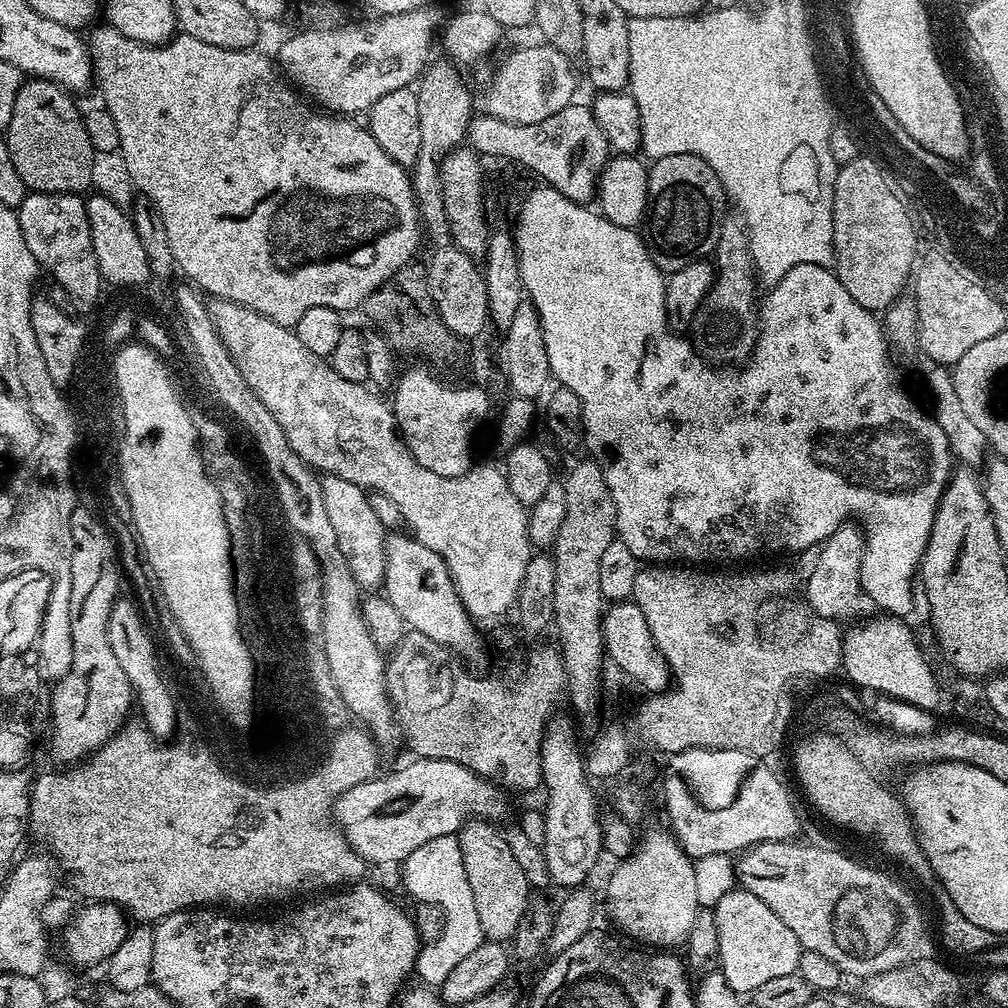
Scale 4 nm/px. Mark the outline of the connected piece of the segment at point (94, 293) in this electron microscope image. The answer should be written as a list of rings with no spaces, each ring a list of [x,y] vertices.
[[[28,192],[18,209],[22,238],[26,238],[26,246],[30,246],[30,254],[34,254],[37,265],[44,268],[56,279],[56,284],[80,308],[92,308],[100,300],[102,277],[98,258],[94,254],[94,242],[90,238],[90,222],[86,218],[86,203],[79,195],[71,192],[53,194],[50,192]]]

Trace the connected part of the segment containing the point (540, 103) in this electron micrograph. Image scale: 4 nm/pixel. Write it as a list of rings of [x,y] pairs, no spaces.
[[[537,43],[505,58],[484,96],[483,111],[487,115],[515,124],[533,124],[550,118],[550,114],[558,114],[558,110],[577,99],[576,72],[572,69],[570,56],[548,43]]]

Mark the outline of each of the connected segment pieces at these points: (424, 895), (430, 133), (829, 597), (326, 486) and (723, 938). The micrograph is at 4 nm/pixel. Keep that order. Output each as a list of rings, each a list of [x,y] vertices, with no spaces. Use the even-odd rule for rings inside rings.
[[[455,835],[434,838],[426,842],[426,846],[418,846],[414,854],[402,861],[404,868],[404,888],[420,904],[436,904],[449,917],[456,919],[456,928],[460,937],[449,944],[428,946],[416,956],[415,975],[425,985],[439,986],[450,978],[454,966],[462,962],[462,958],[474,954],[478,946],[485,943],[486,937],[482,930],[482,922],[478,922],[478,909],[474,907],[474,893],[470,891],[470,881],[466,878],[466,866],[462,866],[462,850],[459,839]]]
[[[435,62],[429,63],[423,71],[423,75],[420,76],[418,83],[415,85],[414,91],[416,97],[418,98],[418,131],[422,133],[422,146],[418,150],[418,158],[416,159],[415,164],[411,165],[410,175],[412,177],[412,189],[416,195],[416,205],[420,207],[420,219],[422,221],[423,227],[426,229],[427,235],[428,232],[432,236],[443,236],[440,238],[447,237],[449,235],[448,231],[448,222],[446,208],[443,206],[443,190],[442,182],[440,181],[440,164],[445,158],[453,151],[455,148],[461,147],[465,143],[466,137],[468,135],[468,124],[472,121],[474,115],[474,109],[472,109],[472,92],[470,89],[464,85],[464,80],[460,77],[461,69],[457,67],[455,63],[452,62],[443,62],[444,64],[435,64]]]
[[[841,526],[836,531],[827,533],[820,548],[822,554],[819,563],[806,579],[803,595],[808,607],[813,608],[818,615],[836,620],[846,615],[851,610],[852,603],[862,596],[860,567],[864,557],[864,538],[861,529],[856,526]]]
[[[325,475],[320,481],[323,501],[326,502],[327,515],[334,526],[338,547],[346,556],[350,570],[361,589],[376,590],[384,583],[384,567],[386,566],[386,529],[374,514],[374,506],[368,501],[369,493],[354,482],[346,482],[346,478]]]
[[[743,890],[728,892],[714,907],[718,926],[718,968],[737,994],[750,994],[769,978],[782,978],[800,967],[798,938],[762,898]]]

